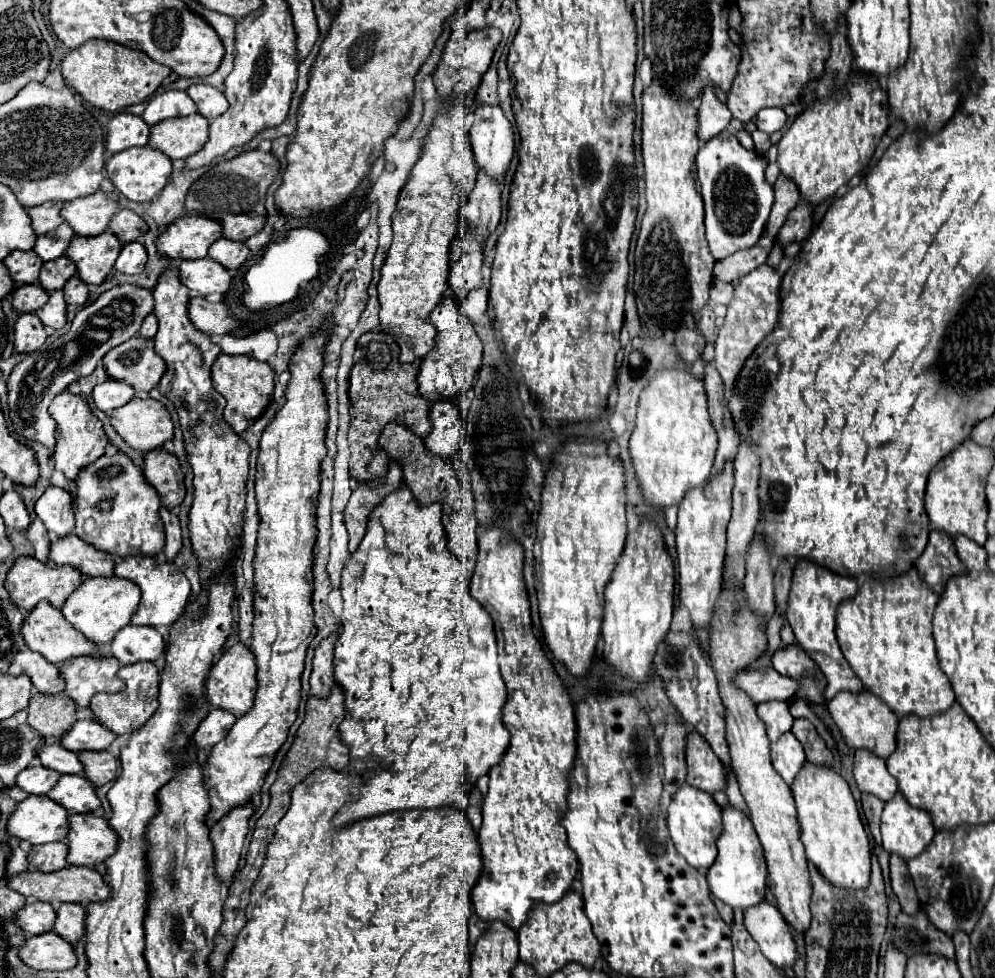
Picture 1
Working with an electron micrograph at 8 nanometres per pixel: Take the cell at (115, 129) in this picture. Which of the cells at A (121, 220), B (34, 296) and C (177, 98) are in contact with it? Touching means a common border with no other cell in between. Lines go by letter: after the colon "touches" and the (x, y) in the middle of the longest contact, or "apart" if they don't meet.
A: apart
B: apart
C: touches (145, 121)

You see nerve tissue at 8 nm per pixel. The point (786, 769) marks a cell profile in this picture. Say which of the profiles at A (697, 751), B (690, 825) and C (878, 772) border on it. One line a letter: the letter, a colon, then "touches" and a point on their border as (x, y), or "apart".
A: apart
B: apart
C: apart

